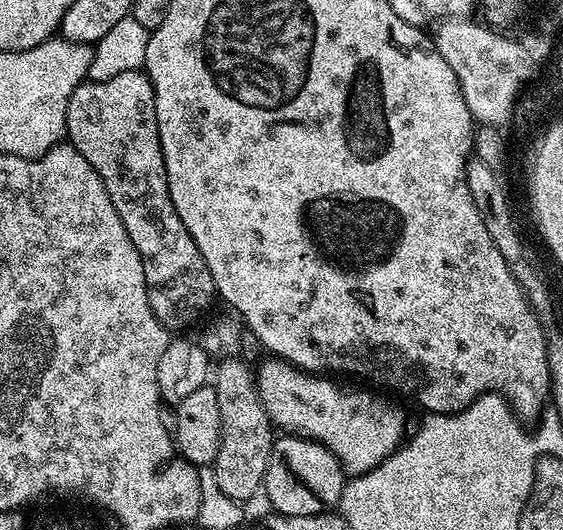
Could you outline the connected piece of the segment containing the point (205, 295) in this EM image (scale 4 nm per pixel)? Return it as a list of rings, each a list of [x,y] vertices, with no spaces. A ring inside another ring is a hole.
[[[137,70],[120,73],[109,80],[79,83],[68,98],[66,139],[74,149],[78,149],[78,153],[82,153],[82,157],[86,157],[86,161],[90,161],[90,165],[94,165],[94,173],[102,177],[102,185],[106,185],[106,193],[110,193],[110,201],[114,209],[118,209],[118,217],[122,217],[122,225],[126,225],[126,233],[130,241],[134,241],[134,249],[138,249],[138,257],[142,257],[146,297],[154,317],[158,317],[169,332],[183,332],[180,330],[190,326],[211,305],[212,299],[217,298],[217,293],[214,277],[210,277],[210,269],[206,269],[206,261],[202,261],[202,253],[198,253],[194,237],[186,233],[186,225],[182,225],[182,217],[178,217],[174,201],[170,201],[166,165],[158,137],[154,89],[148,76],[143,70]]]

